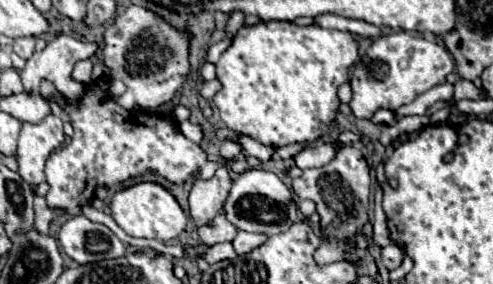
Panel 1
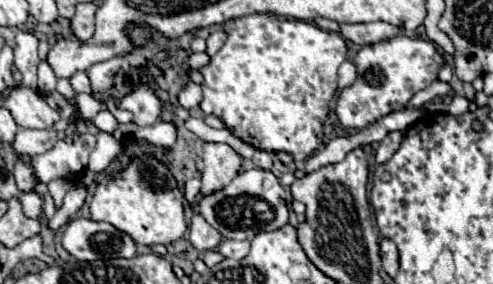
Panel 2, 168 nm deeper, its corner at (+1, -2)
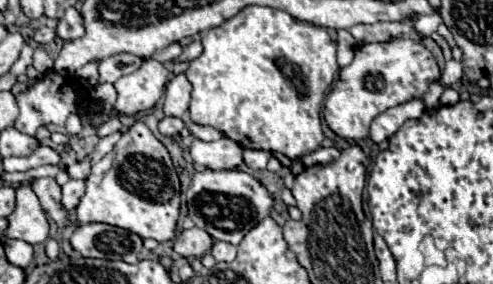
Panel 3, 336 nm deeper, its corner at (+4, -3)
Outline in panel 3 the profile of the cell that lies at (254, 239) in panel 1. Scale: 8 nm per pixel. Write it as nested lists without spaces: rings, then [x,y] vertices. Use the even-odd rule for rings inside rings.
[[[215,242],[211,254],[217,262],[233,262],[237,256],[237,248],[229,242]]]

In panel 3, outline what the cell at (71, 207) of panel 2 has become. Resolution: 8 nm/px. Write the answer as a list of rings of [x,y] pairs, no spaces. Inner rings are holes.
[[[69,180],[63,186],[63,204],[65,208],[73,210],[77,206],[77,200],[83,196],[85,192],[85,180]]]

